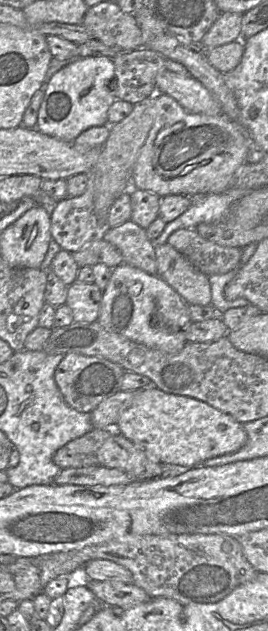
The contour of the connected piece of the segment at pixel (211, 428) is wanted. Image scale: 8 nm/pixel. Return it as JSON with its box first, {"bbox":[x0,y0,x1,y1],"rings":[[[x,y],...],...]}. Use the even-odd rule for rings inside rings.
{"bbox":[115,384,247,469],"rings":[[[153,384],[136,391],[132,404],[122,412],[115,429],[152,460],[177,469],[188,469],[201,465],[207,459],[234,453],[247,442],[243,424],[229,414],[198,399],[164,392]]]}

